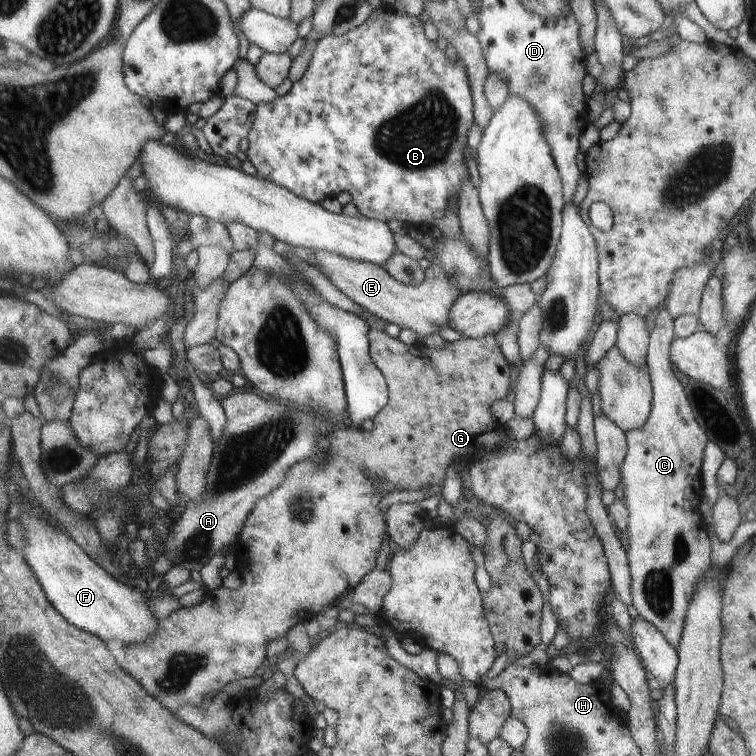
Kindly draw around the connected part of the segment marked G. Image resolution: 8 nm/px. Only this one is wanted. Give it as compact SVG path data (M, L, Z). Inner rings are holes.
M373 328L369 331L369 340L371 358L375 366L385 375L390 390L389 404L377 414L373 421L373 428L360 431L347 426L346 428L335 430L335 432L320 435L317 452L311 458L295 464L289 470L287 480L277 490L273 490L271 494L268 494L265 498L261 498L257 502L255 508L253 508L253 512L249 514L247 520L245 520L245 524L243 524L244 528L240 532L236 545L237 551L235 556L238 560L238 566L242 568L245 580L239 590L227 589L221 584L216 589L207 593L205 602L191 607L183 607L181 610L176 610L171 616L160 621L159 636L155 636L155 640L145 640L143 644L131 644L131 646L124 647L125 657L123 667L150 692L151 696L159 700L172 713L177 712L183 704L199 707L205 702L207 694L216 694L221 692L231 682L243 678L251 678L259 674L261 666L263 666L263 662L267 658L267 644L271 640L283 638L283 636L287 636L289 628L293 628L295 624L307 624L319 612L327 612L327 608L331 608L334 605L339 606L339 600L343 600L343 597L348 597L350 592L353 592L363 582L363 578L369 572L375 570L375 559L379 554L383 540L387 538L388 543L393 547L389 524L387 524L387 512L381 512L379 509L379 502L387 494L387 491L382 490L381 493L381 490L373 485L375 481L383 484L390 483L393 487L397 485L400 489L404 490L423 490L423 488L429 488L429 486L443 485L445 478L447 478L447 470L455 462L461 462L463 476L466 478L466 484L463 486L462 494L464 498L467 498L471 494L469 478L467 478L470 474L471 464L475 464L483 456L491 456L493 452L499 452L499 450L507 448L507 444L509 444L507 432L502 430L502 425L489 411L489 406L493 402L507 400L507 390L509 390L509 366L507 366L506 356L503 354L496 335L486 336L481 339L468 339L464 337L458 341L447 342L443 348L432 349L424 343L404 344L401 340L392 338L389 334L386 334L385 331ZM323 453L326 453L326 457L325 461L321 462L319 460L321 456L318 455Z

